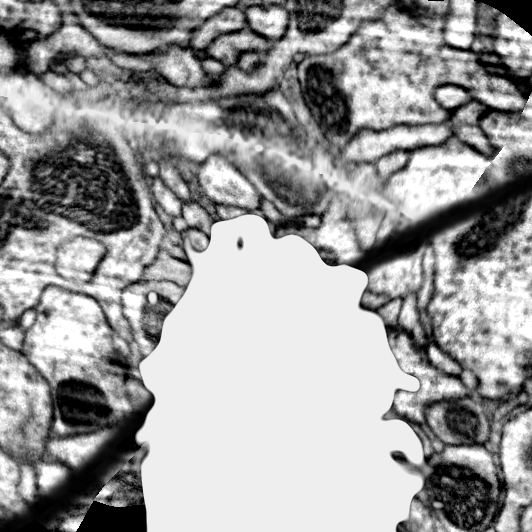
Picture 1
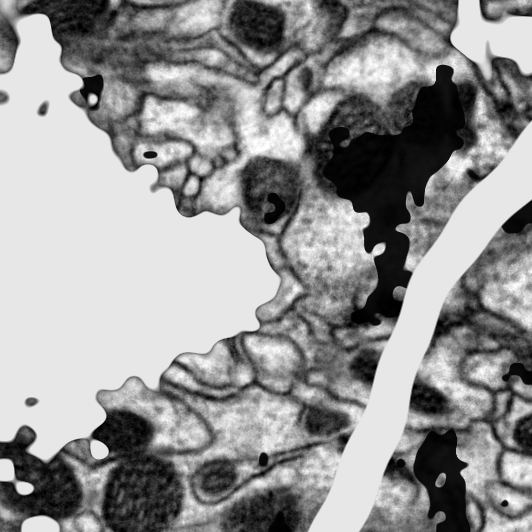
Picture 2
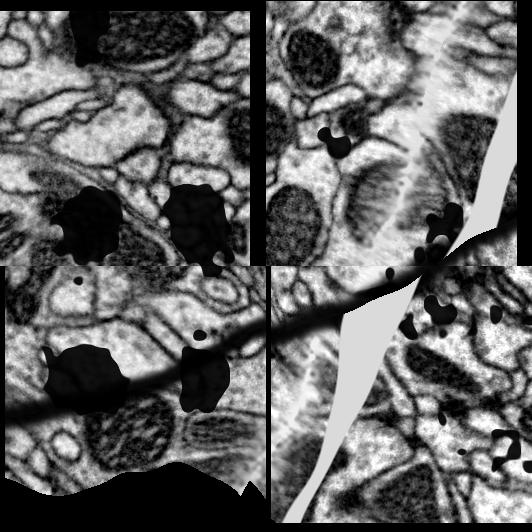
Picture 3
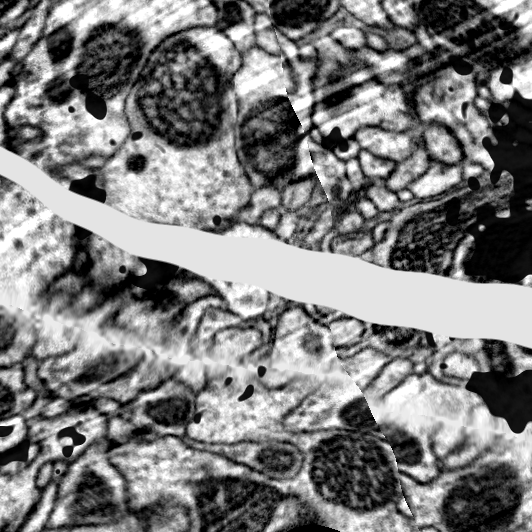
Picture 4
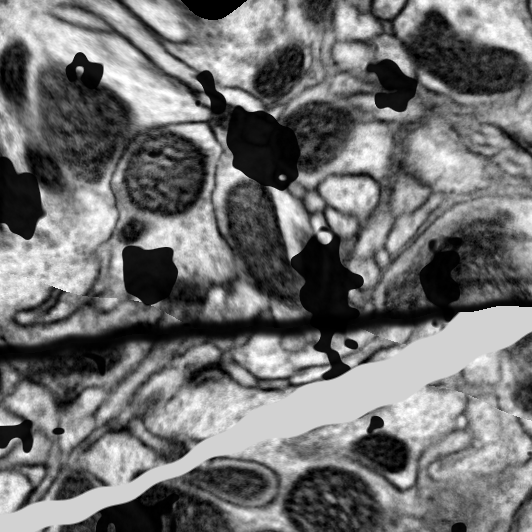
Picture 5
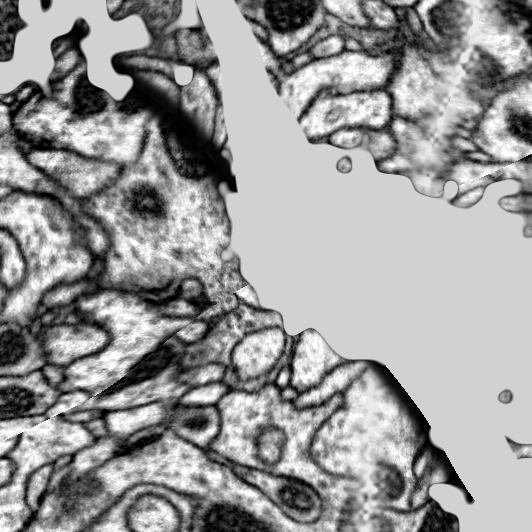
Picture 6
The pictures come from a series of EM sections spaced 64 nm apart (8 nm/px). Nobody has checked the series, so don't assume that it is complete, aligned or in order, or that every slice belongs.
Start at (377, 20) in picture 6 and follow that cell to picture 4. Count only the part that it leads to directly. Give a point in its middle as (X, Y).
(403, 15)

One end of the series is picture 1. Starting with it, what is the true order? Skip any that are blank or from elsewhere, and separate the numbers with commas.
1, 5, 3, 4, 2, 6

